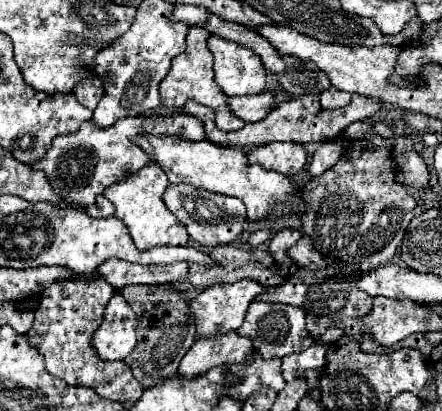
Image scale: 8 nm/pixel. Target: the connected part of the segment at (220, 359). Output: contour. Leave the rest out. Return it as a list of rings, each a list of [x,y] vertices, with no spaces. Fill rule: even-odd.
[[[226,331],[220,335],[202,335],[190,347],[180,363],[180,375],[192,379],[204,375],[212,367],[222,367],[226,363],[242,363],[252,351],[252,343],[240,337],[236,331]]]

